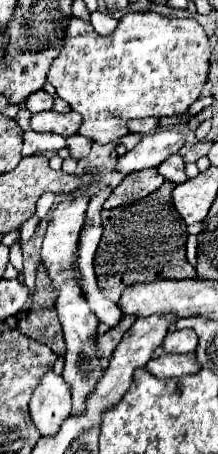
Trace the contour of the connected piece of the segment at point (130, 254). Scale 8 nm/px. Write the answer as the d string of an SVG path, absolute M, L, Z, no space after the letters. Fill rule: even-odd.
M164 182L156 192L152 192L150 196L146 196L146 198L142 198L130 206L122 206L122 208L114 208L114 210L102 210L104 234L102 234L102 240L100 240L98 250L96 250L94 268L96 268L98 286L110 300L118 300L118 298L114 298L114 294L120 296L122 290L134 282L152 282L152 280L160 280L160 278L174 278L174 280L196 278L194 268L186 260L186 236L188 236L188 232L186 232L184 220L178 216L178 212L172 206L172 200L170 200L172 188L174 188L172 182Z

